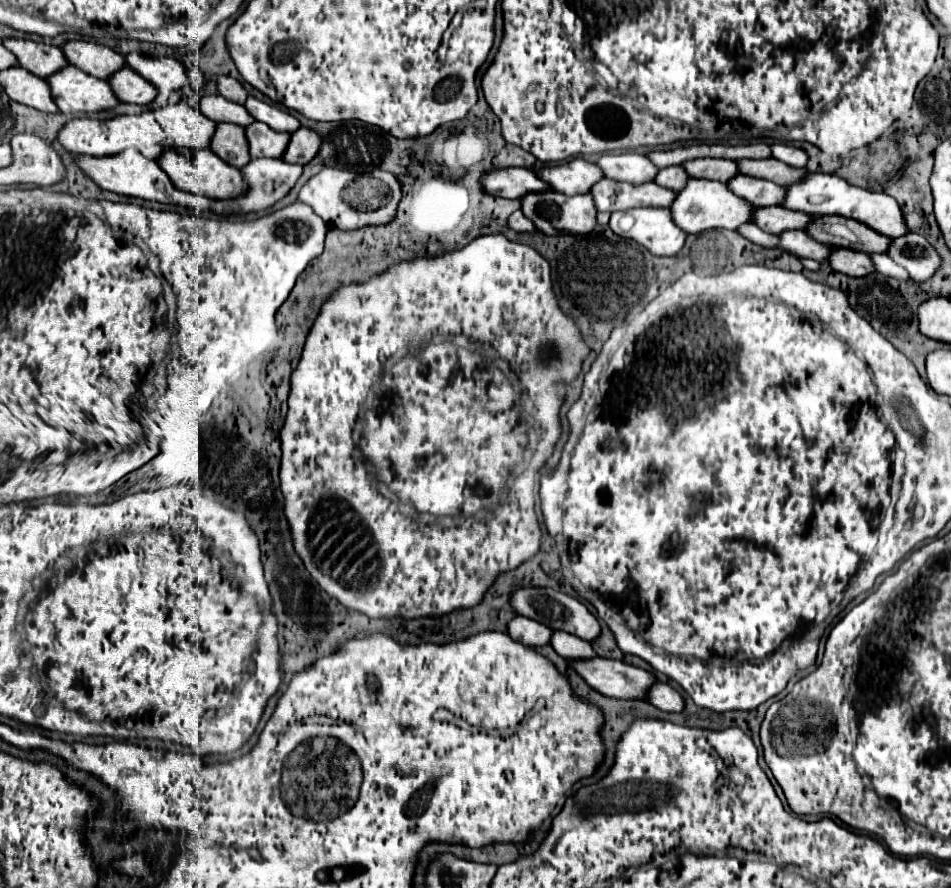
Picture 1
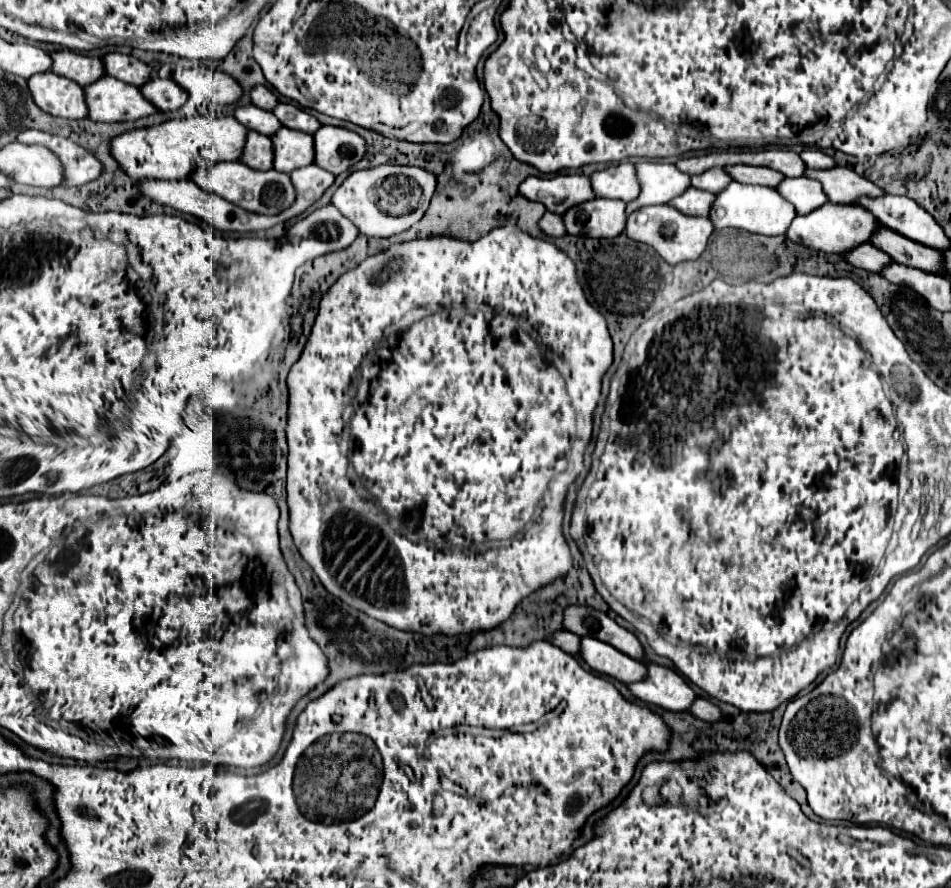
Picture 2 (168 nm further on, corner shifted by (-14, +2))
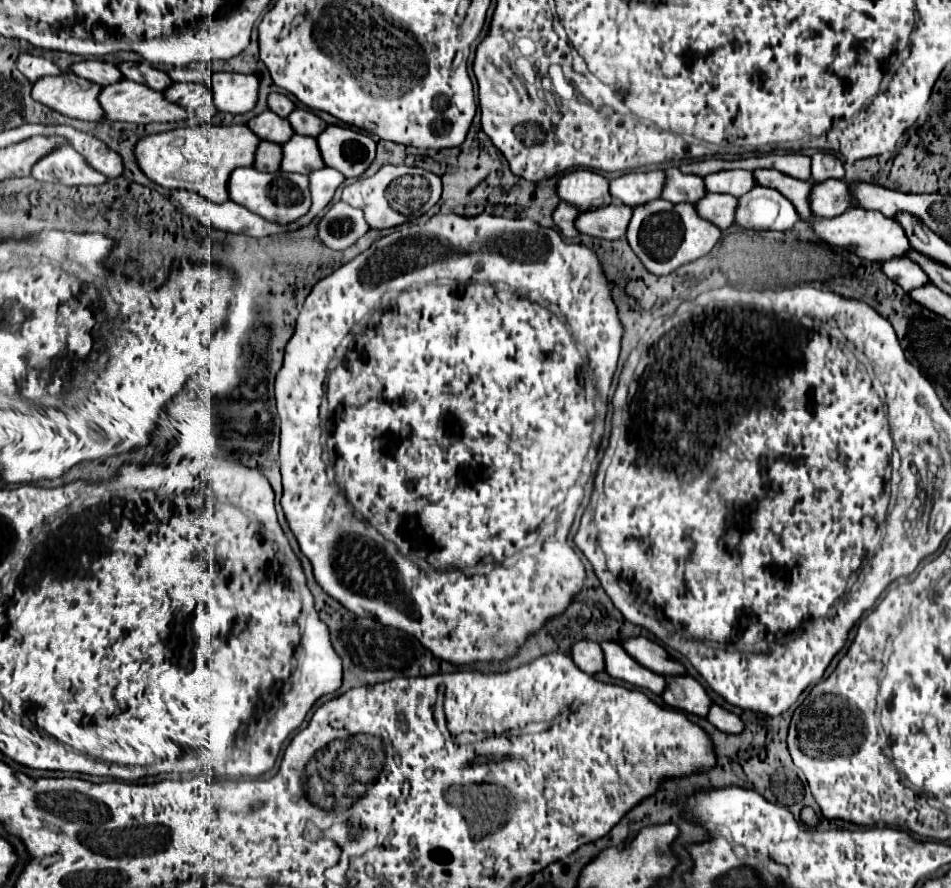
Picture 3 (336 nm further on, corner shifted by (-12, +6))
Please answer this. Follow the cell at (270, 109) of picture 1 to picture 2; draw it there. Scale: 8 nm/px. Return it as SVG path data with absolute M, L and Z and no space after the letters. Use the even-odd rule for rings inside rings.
M277 104L275 110L271 110L279 122L285 126L285 128L291 128L291 130L301 130L301 132L307 132L307 134L315 134L319 130L319 122L315 116L307 114L303 108L295 106L295 104Z

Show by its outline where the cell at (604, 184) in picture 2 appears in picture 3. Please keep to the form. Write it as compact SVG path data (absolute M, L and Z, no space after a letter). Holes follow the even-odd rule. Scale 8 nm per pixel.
M629 172L611 180L611 196L615 202L627 204L631 208L651 202L661 196L661 186L665 186L665 172Z

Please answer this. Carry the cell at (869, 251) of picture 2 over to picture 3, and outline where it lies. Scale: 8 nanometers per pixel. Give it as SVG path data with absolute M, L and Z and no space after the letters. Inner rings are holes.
M895 258L895 260L883 262L883 272L895 284L899 284L905 292L915 290L915 286L929 284L929 276L921 270L921 266L917 266L917 262L909 260L909 258Z

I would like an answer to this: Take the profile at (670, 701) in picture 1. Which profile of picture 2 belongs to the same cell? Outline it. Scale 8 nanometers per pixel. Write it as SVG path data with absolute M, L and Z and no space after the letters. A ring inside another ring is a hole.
M695 698L691 708L689 708L689 712L695 718L701 718L705 722L715 722L715 720L721 718L721 710L715 704L711 704L709 700L705 700L705 698Z

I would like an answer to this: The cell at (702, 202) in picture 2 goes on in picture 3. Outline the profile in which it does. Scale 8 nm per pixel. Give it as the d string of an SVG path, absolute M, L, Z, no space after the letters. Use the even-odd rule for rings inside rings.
M707 194L703 200L695 204L701 218L713 222L721 232L733 226L735 210L737 210L737 198L729 194Z

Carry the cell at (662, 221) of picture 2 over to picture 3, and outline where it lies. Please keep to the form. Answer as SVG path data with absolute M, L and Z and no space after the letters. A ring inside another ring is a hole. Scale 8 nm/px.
M663 198L637 206L633 210L633 218L627 230L627 240L633 252L645 264L645 268L657 276L671 274L679 266L707 256L719 242L719 238L721 230L711 222L703 220L693 204L673 204Z

